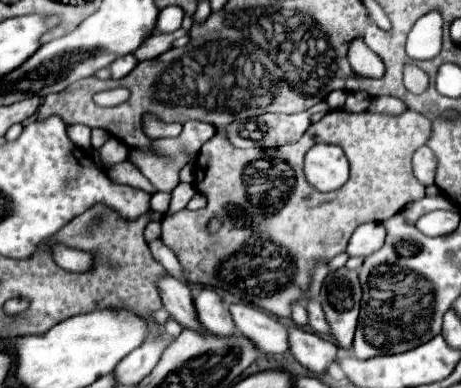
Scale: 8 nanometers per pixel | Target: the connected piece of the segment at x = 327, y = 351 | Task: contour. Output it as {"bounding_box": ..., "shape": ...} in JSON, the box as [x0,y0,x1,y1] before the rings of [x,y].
{"bounding_box":[289,326,339,372],"shape":[[[289,326],[289,352],[293,358],[307,368],[309,372],[325,372],[325,368],[337,358],[339,348],[329,342],[319,338],[315,332],[305,332],[305,328],[299,326]]]}

